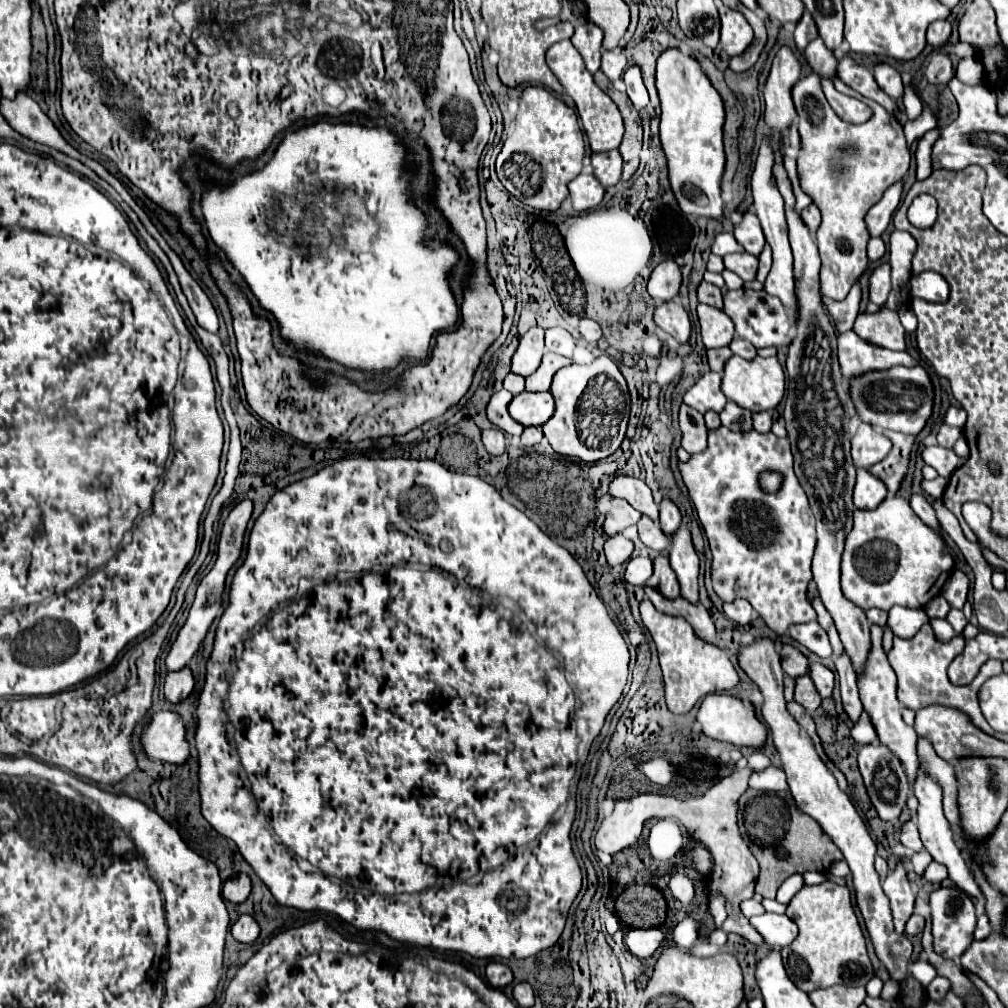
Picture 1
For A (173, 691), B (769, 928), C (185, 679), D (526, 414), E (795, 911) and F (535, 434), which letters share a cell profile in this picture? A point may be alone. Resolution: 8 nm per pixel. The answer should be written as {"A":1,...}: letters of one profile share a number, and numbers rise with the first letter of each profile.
{"A":1,"B":2,"C":1,"D":3,"E":4,"F":5}

